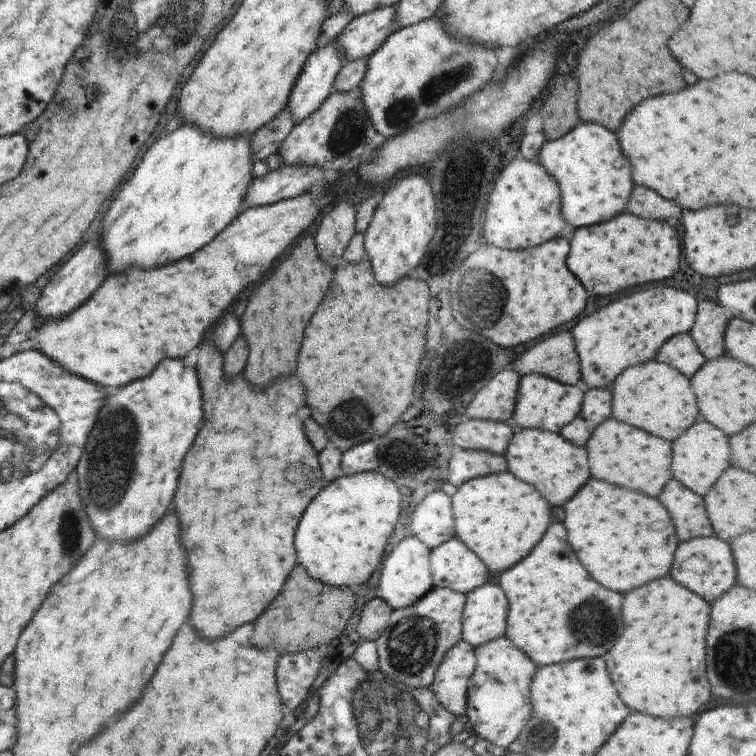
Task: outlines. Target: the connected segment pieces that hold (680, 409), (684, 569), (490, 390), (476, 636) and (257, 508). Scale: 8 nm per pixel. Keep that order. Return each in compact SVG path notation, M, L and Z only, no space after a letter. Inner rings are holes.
M656 360L631 366L618 376L611 388L612 417L648 434L674 442L700 418L696 395L689 380L675 368Z
M712 534L707 537L693 538L688 542L679 541L669 577L711 603L737 584L736 575L736 564L731 546Z
M512 368L496 372L466 408L469 419L506 422L513 417L521 375Z
M487 582L465 595L462 639L476 648L504 636L509 602L500 585Z
M212 344L200 346L196 370L204 398L204 422L182 462L174 498L182 524L182 544L188 552L190 584L194 594L192 620L206 638L218 638L244 622L254 622L278 596L284 580L298 562L294 532L300 516L327 483L323 478L319 452L308 442L304 424L298 418L298 412L306 404L302 382L294 376L284 376L260 392L252 388L244 376L226 378L222 364L224 356L214 350ZM292 466L312 466L316 470L286 470Z

